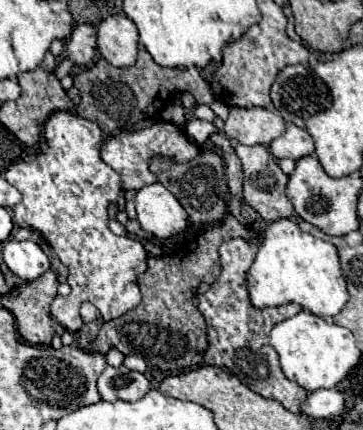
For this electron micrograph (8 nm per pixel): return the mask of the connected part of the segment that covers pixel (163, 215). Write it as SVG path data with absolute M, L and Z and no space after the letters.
M161 183L141 187L133 201L141 227L159 239L177 235L189 223L189 217L181 203Z

